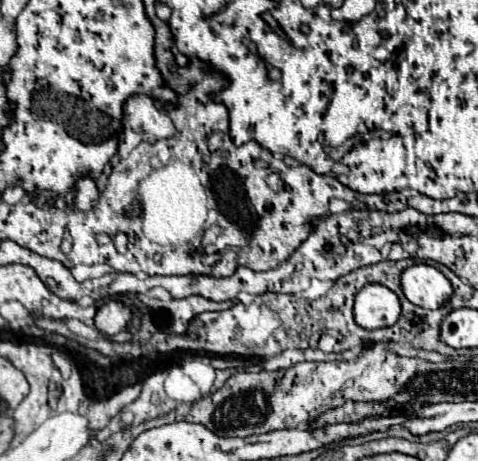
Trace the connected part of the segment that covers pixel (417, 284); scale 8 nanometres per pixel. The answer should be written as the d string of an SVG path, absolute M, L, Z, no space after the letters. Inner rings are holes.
M418 263L406 267L400 275L400 285L406 299L422 309L436 309L450 299L450 281L432 265Z

